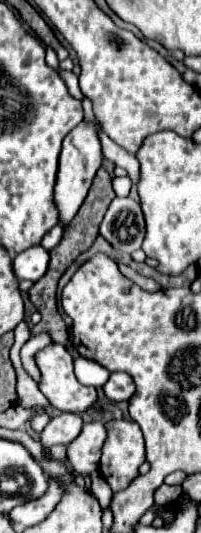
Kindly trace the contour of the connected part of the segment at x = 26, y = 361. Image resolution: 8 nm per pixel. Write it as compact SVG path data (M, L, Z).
M37 334L37 336L31 336L29 342L21 348L21 362L23 362L25 370L33 376L35 382L39 382L39 372L37 372L37 368L35 368L35 364L33 364L33 356L35 356L39 350L43 350L45 346L49 346L51 342L53 342L53 340L51 340L49 334Z

